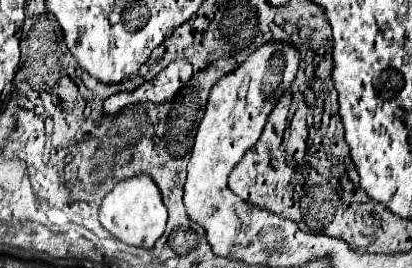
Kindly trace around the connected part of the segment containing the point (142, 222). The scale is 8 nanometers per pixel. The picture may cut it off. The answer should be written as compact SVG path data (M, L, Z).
M148 175L124 179L104 197L100 205L100 223L122 243L152 249L166 229L166 207L162 203L160 189Z

